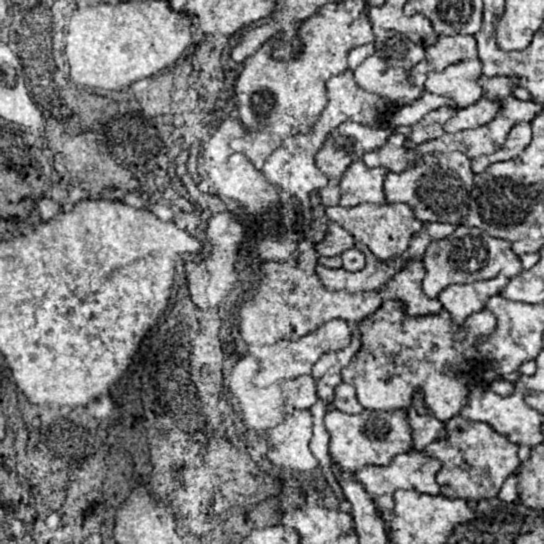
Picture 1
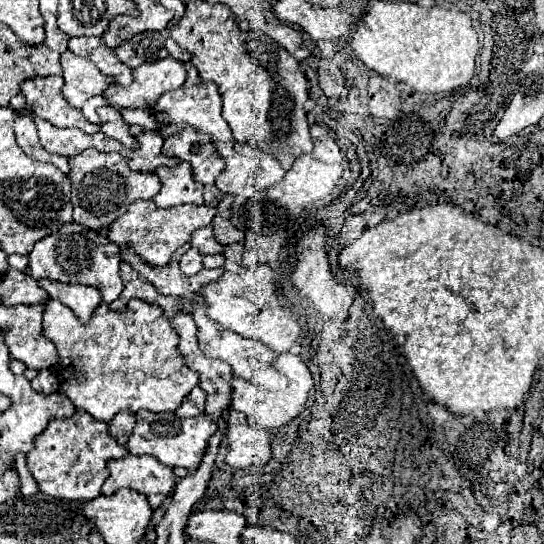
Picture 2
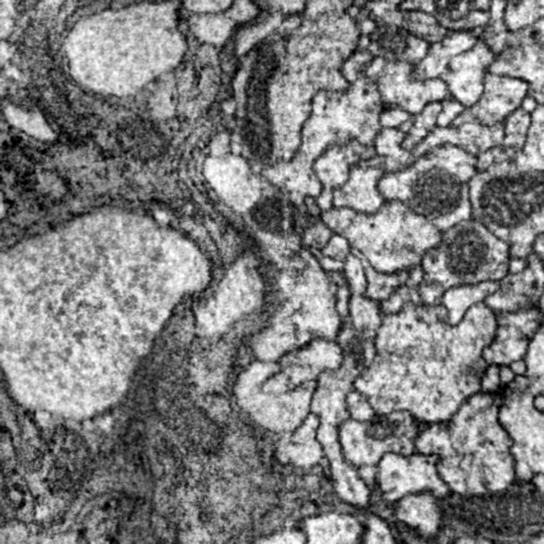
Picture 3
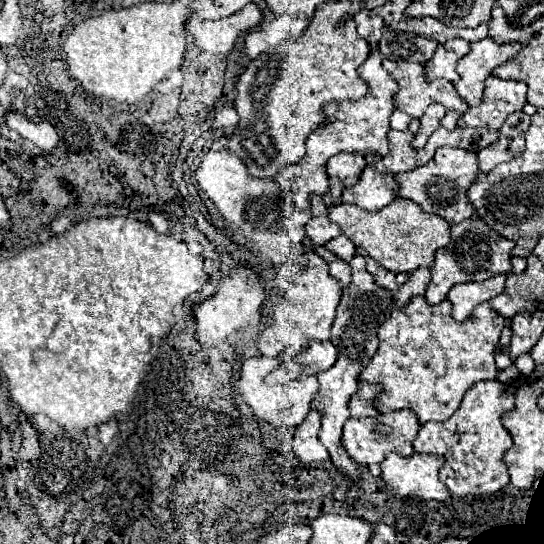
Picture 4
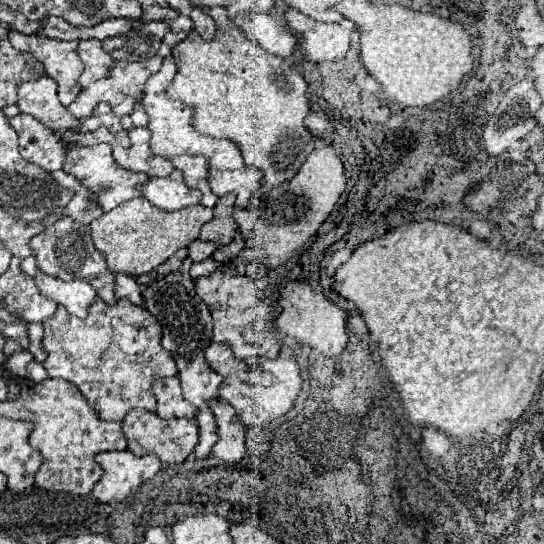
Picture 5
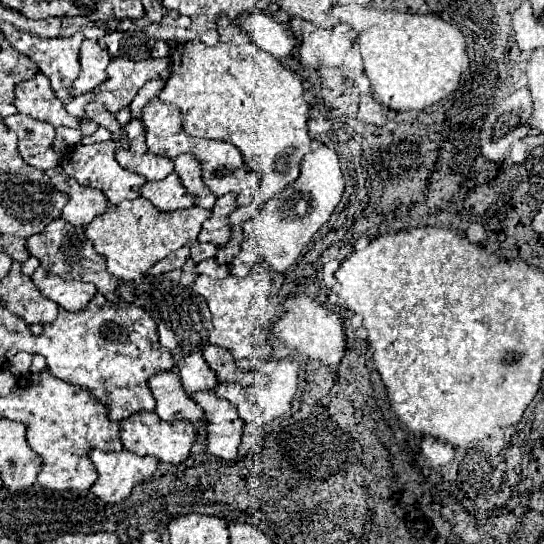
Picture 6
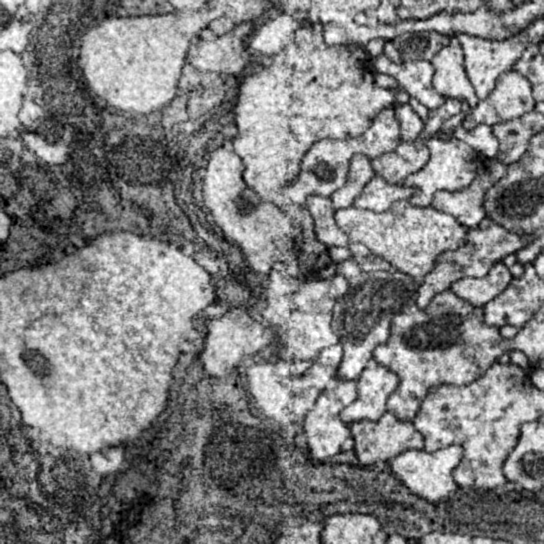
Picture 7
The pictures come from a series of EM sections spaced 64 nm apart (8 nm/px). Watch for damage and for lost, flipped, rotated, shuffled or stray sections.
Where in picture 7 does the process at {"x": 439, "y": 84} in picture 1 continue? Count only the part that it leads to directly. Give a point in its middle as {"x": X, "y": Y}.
{"x": 485, "y": 61}

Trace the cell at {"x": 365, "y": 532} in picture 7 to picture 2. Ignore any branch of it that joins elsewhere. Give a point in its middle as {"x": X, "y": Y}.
{"x": 222, "y": 528}

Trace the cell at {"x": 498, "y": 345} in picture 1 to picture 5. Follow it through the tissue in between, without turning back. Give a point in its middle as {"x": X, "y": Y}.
{"x": 16, "y": 332}

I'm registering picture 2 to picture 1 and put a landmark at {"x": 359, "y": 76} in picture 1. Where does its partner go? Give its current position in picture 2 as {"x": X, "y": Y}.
{"x": 184, "y": 76}

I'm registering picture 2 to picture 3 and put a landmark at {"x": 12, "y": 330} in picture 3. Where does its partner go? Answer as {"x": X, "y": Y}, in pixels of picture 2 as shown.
{"x": 526, "y": 333}

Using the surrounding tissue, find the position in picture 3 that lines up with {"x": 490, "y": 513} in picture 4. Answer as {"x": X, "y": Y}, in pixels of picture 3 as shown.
{"x": 496, "y": 510}

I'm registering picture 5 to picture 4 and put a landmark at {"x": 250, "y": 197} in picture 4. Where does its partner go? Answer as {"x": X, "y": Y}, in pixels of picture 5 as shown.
{"x": 293, "y": 197}

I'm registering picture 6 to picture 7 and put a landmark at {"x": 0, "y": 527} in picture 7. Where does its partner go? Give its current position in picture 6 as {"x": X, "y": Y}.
{"x": 543, "y": 527}

